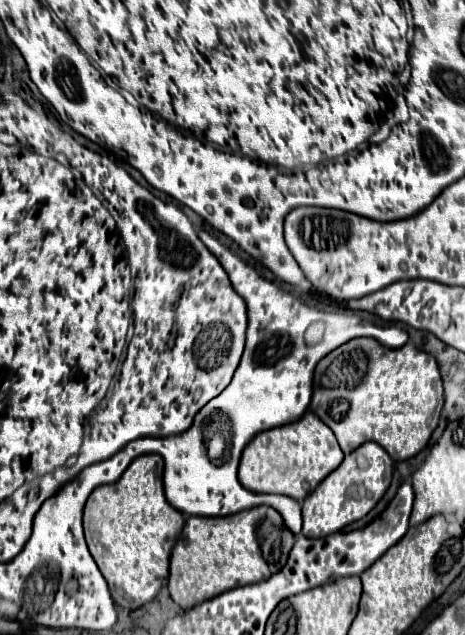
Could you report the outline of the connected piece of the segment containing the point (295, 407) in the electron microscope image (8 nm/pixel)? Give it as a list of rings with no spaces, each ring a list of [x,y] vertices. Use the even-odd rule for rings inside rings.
[[[208,238],[206,246],[214,250],[214,256],[230,276],[234,290],[244,298],[248,306],[246,350],[228,388],[212,398],[196,414],[194,424],[186,432],[168,436],[168,460],[164,466],[166,498],[176,510],[188,516],[228,516],[262,504],[274,506],[284,518],[284,526],[290,528],[294,536],[298,536],[302,530],[302,514],[298,502],[280,494],[254,494],[238,482],[236,470],[244,446],[256,434],[290,424],[308,410],[314,366],[318,364],[318,360],[322,360],[322,356],[326,356],[340,344],[346,344],[348,340],[360,336],[374,338],[388,348],[400,348],[408,342],[408,334],[398,326],[382,328],[368,324],[354,314],[336,314],[310,308],[290,292],[284,292],[280,290],[280,286],[258,276],[252,266],[234,256],[228,248],[216,244],[214,238]],[[320,320],[324,320],[324,336],[320,342],[308,344],[304,340],[304,334],[314,322]],[[212,438],[224,440],[224,450],[220,458],[210,456]]]

